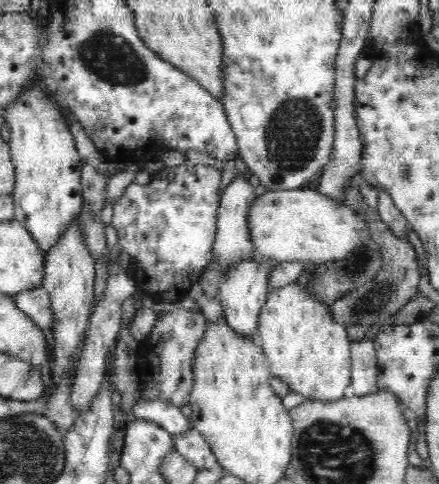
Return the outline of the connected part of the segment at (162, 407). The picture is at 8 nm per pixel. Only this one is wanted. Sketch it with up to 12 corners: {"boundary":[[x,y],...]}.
{"boundary":[[164,400],[138,402],[130,419],[159,424],[174,436],[192,429],[181,408]]}

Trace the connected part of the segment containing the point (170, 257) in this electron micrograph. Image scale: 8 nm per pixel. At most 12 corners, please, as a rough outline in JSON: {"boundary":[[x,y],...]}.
{"boundary":[[183,163],[113,204],[138,290],[168,308],[212,260],[221,171]]}

